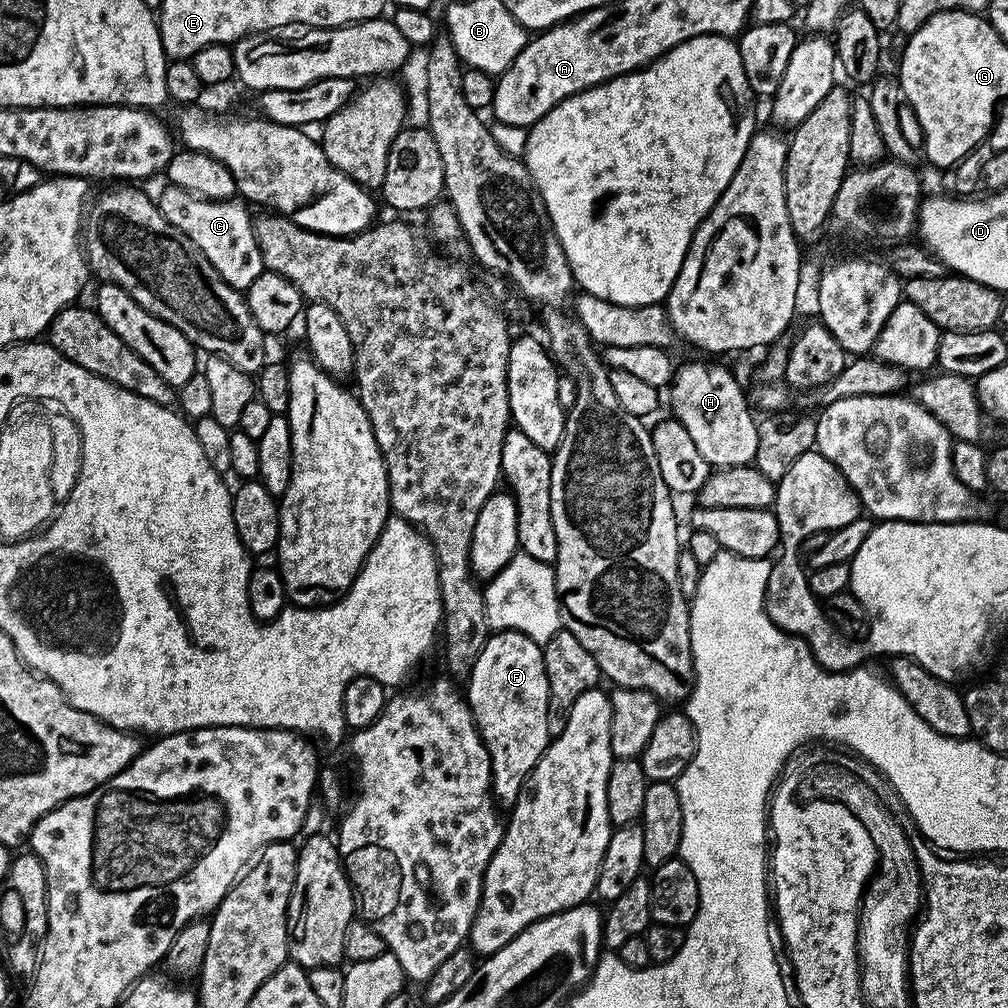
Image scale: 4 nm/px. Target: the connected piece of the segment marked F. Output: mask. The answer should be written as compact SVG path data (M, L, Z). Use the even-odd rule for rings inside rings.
M493 631L466 681L466 699L490 758L493 797L497 805L515 805L525 780L550 743L543 647L521 632Z

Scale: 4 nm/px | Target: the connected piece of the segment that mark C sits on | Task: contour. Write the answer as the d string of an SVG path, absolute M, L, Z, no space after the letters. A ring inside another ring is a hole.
M168 186L165 189L165 192L158 196L158 203L166 222L170 222L170 226L186 234L186 238L190 238L190 242L194 242L194 246L198 246L198 250L206 254L210 266L218 270L220 277L231 288L246 290L254 282L254 278L258 278L266 271L262 262L262 252L256 245L252 225L253 213L248 213L239 199L204 200L200 196L195 196L193 192L175 186Z

